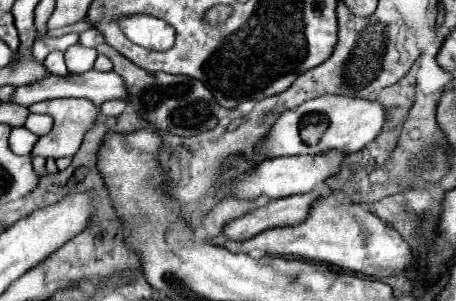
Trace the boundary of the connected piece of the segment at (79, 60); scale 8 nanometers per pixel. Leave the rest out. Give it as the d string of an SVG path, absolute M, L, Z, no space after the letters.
M72 45L64 53L66 67L71 73L80 74L93 69L94 62L98 56L94 48L82 47L82 45Z

